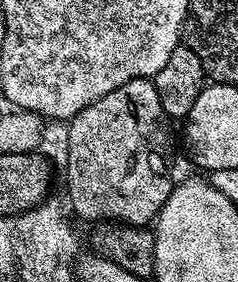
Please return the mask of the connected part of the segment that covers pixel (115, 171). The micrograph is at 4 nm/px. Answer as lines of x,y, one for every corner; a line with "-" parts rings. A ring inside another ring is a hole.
134,79
125,81
121,89
113,89
113,93
105,93
93,105
81,109
66,124
67,127
67,199
71,202
71,207
83,219
90,221
114,221
116,223
128,223
131,227
147,227
154,224
159,215
159,211
165,205
167,198
173,188
171,181
171,127
169,117
165,109
161,109
161,97
157,97
157,89
151,79

